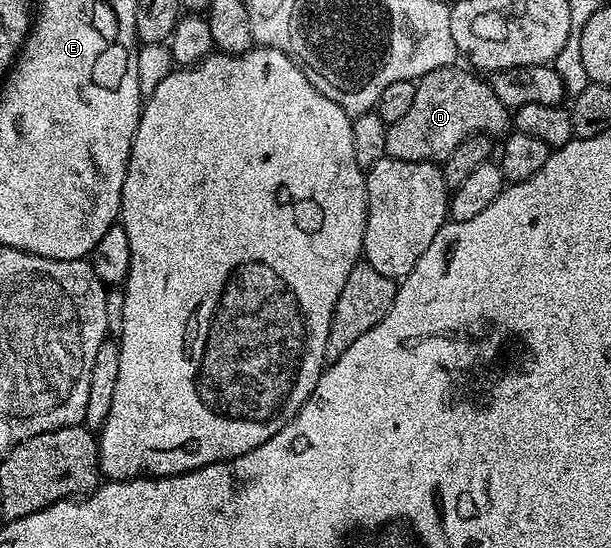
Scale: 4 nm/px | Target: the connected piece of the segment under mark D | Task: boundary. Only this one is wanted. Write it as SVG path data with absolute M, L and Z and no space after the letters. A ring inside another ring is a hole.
M458 65L441 67L417 80L416 98L412 101L412 106L408 108L408 113L404 113L400 121L387 126L386 154L389 158L441 164L465 139L481 134L489 137L496 137L496 135L502 137L507 134L512 123L511 108L506 107L504 101L500 101L500 97L496 97L496 93L490 88L485 78L479 77L473 70L465 70L461 71Z

